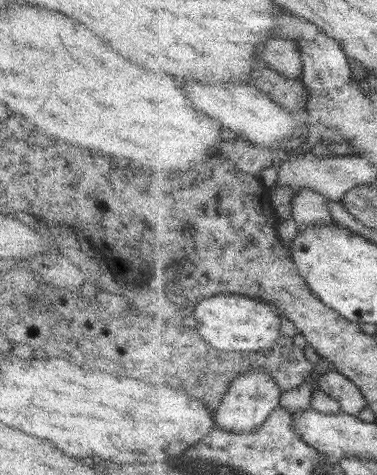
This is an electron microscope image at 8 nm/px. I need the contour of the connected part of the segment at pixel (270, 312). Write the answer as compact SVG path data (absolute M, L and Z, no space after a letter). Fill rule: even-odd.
M220 294L215 296L208 296L208 299L204 299L202 303L198 303L198 307L194 307L190 311L196 311L196 319L198 323L196 327L202 336L212 344L216 349L227 352L275 352L276 341L282 337L282 331L280 331L280 319L279 313L272 305L254 299L242 294Z

